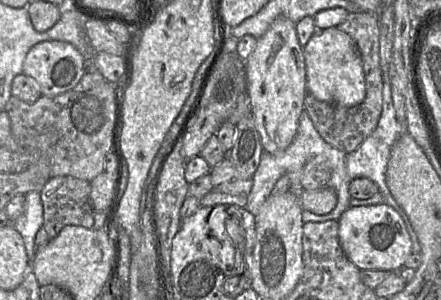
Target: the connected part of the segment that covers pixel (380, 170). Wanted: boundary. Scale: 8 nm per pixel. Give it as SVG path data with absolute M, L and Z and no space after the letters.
M385 68L382 72L383 80L383 98L382 98L382 111L379 117L375 130L363 141L363 143L353 152L346 154L346 170L351 179L362 177L368 178L375 182L379 188L379 192L385 198L385 204L390 204L391 207L398 212L402 217L407 231L412 241L412 253L420 253L421 247L415 231L412 228L411 222L403 210L403 208L396 202L386 184L386 169L390 158L392 146L398 137L406 131L406 125L401 125L395 117L395 109L393 106L391 83L389 77L389 69Z

